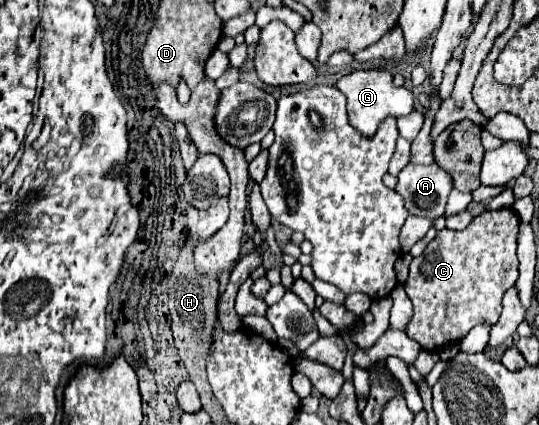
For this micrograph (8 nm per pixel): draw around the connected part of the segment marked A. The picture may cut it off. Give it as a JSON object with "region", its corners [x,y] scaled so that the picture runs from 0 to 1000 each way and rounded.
{"region":[[[755,386],[737,414],[733,452],[748,461],[751,489],[766,508],[814,513],[826,499],[837,442],[837,414],[811,386]]]}

